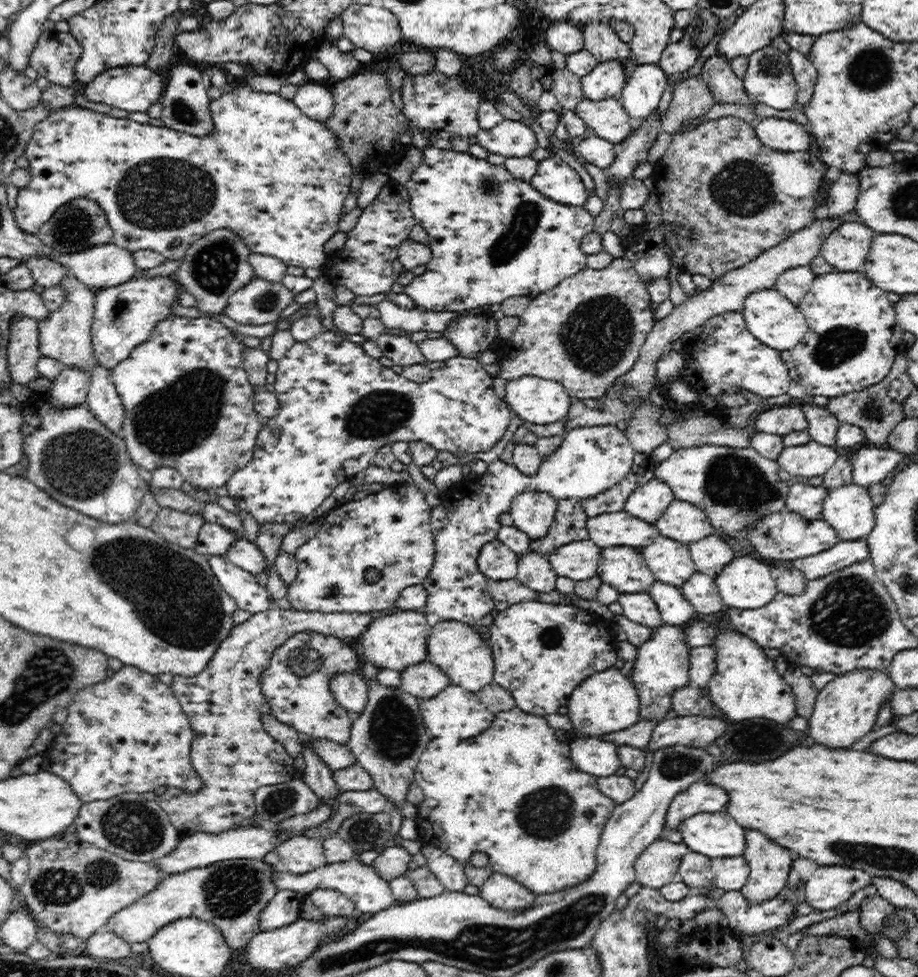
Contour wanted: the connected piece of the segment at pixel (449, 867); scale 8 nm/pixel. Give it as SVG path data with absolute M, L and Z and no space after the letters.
M432 845L422 847L419 861L427 866L450 892L463 892L469 884L464 866L454 857Z

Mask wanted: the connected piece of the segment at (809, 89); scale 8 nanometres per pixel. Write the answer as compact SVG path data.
M792 49L787 53L795 81L798 85L796 106L804 108L810 104L817 81L818 69L802 52Z

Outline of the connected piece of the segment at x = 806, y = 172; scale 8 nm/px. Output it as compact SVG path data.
M722 116L714 120L704 120L700 125L691 130L676 132L670 143L670 148L662 159L656 161L653 165L654 173L650 185L656 197L662 212L662 226L667 228L667 238L664 243L670 247L673 258L680 265L681 272L690 272L693 274L702 274L709 279L716 280L722 274L729 270L740 268L760 256L763 252L770 250L773 246L780 244L786 238L789 238L794 232L799 232L807 228L814 222L814 208L818 206L818 191L822 186L823 178L826 176L828 167L825 162L820 162L816 149L802 152L780 152L776 149L764 146L764 143L758 138L753 123L746 122L737 116Z

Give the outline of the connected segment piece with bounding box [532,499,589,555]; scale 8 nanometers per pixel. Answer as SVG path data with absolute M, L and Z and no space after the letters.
M574 499L559 500L554 522L548 534L532 542L533 550L547 555L554 548L563 544L589 538L587 527L588 515L579 501Z

